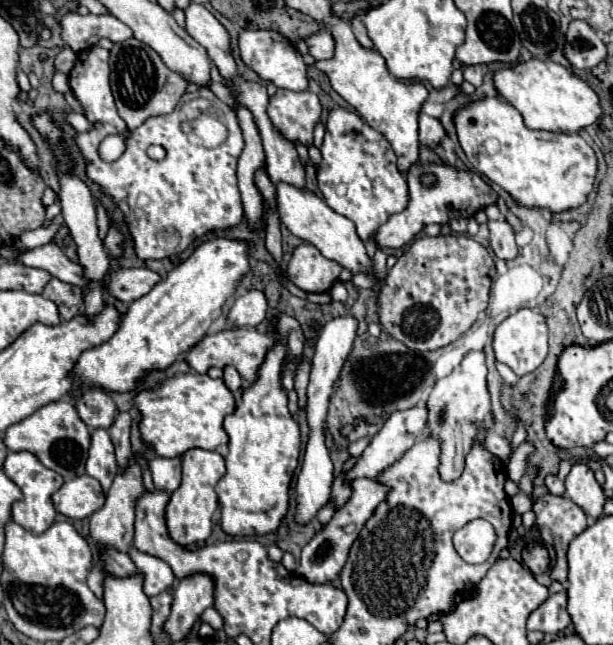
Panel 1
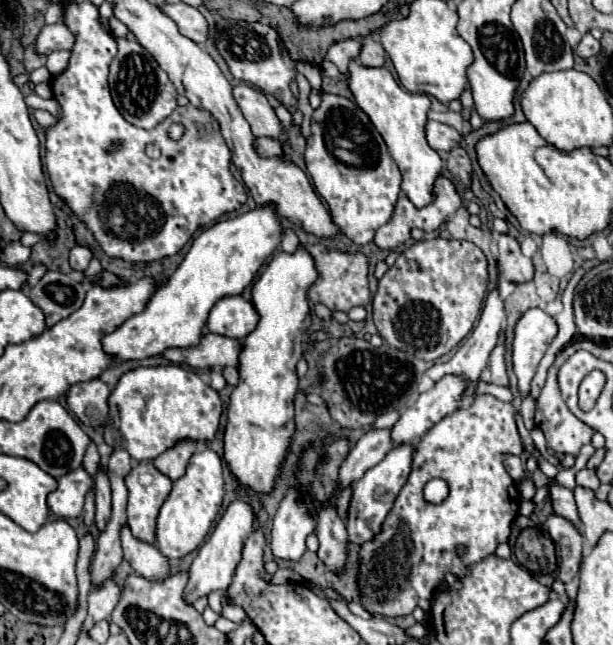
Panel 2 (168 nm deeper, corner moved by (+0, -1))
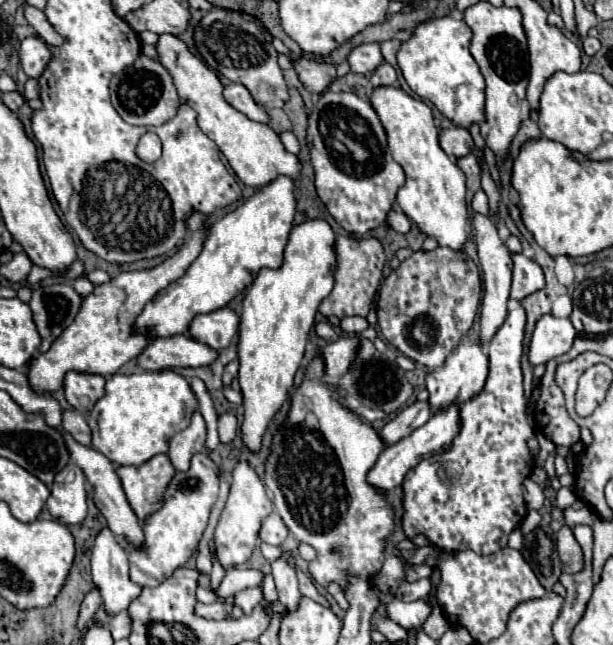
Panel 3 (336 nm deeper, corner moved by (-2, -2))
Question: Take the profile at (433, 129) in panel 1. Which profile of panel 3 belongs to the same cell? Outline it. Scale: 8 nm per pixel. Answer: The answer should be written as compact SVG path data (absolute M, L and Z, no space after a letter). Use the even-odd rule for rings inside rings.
M463 126L443 128L439 132L439 146L445 150L447 156L461 158L473 150L473 138L471 138L469 130Z

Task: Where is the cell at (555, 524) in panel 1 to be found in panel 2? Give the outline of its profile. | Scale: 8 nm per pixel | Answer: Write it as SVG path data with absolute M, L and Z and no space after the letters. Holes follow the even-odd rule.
M551 515L547 519L547 531L559 551L559 579L563 583L571 583L579 573L581 557L583 557L583 537L575 525L559 515Z

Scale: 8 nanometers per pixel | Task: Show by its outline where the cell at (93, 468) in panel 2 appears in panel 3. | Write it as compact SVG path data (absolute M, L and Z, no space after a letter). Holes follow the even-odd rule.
M77 410L63 412L63 422L61 424L63 424L63 430L67 434L71 434L79 444L83 444L87 448L93 446L91 444L91 428L89 428L89 424L87 424L87 420L81 412L77 412Z

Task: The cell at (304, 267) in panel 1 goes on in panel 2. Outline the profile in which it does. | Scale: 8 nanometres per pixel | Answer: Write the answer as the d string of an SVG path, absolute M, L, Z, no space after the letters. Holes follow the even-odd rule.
M323 243L309 245L307 251L315 257L319 269L319 281L309 289L311 303L323 303L331 311L345 311L349 313L351 307L361 305L367 307L371 301L369 293L369 257L365 253L347 253L339 249L329 249Z

